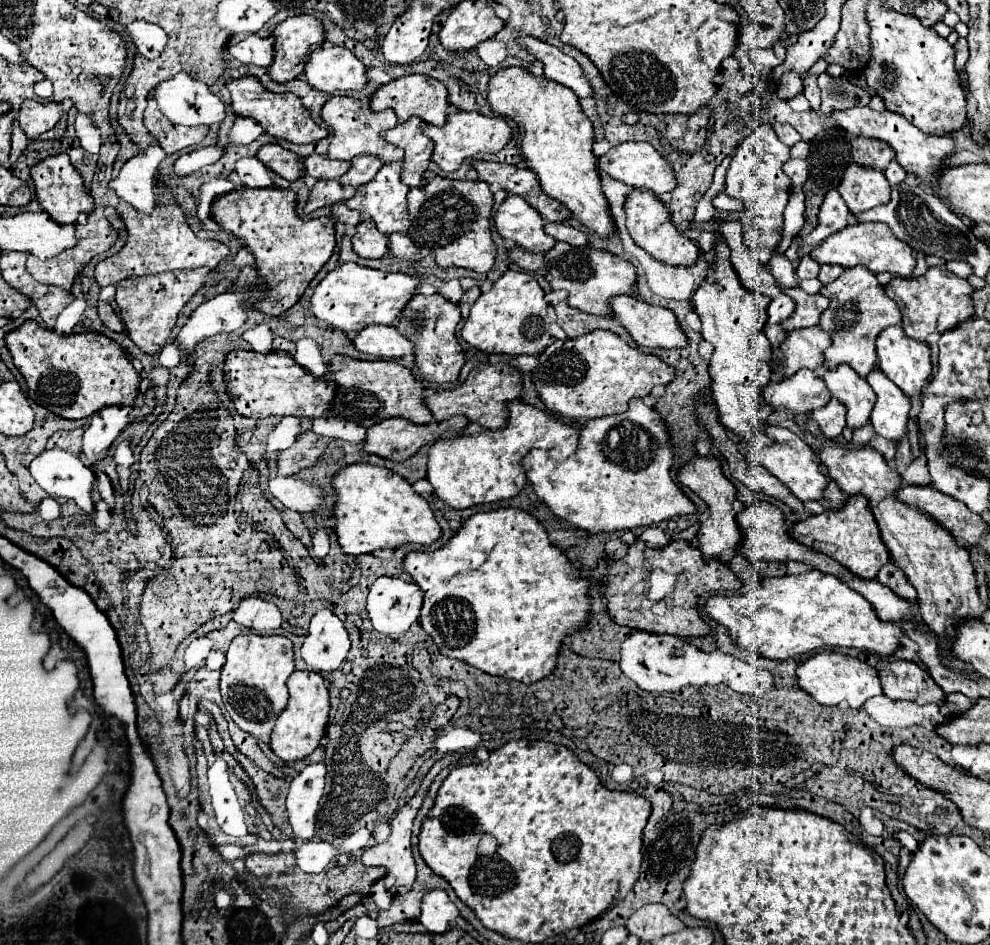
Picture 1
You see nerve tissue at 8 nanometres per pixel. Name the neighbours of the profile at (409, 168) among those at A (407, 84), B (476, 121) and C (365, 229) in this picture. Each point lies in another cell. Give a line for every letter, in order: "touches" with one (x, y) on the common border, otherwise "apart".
A: touches (412, 116)
B: touches (430, 139)
C: apart

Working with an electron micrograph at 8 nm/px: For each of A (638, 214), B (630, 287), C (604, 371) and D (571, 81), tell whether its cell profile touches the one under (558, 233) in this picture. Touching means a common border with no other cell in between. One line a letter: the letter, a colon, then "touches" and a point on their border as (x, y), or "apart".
A: apart
B: touches (573, 245)
C: apart
D: apart

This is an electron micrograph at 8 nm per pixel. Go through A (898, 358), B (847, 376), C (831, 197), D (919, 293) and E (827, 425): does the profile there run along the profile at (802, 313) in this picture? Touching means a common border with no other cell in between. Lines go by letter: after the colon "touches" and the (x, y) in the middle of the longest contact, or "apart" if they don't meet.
A: apart
B: apart
C: apart
D: apart
E: apart

